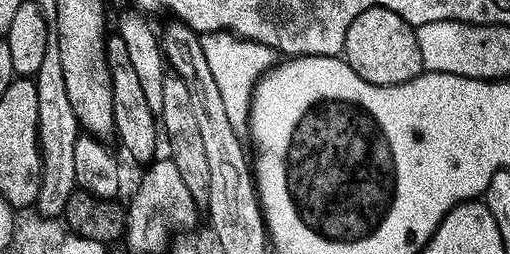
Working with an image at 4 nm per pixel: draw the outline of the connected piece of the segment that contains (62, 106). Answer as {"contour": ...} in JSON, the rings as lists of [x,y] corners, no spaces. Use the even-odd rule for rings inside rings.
{"contour":[[[51,38],[47,42],[47,54],[39,65],[35,77],[39,94],[39,138],[37,149],[41,152],[41,185],[35,205],[36,215],[57,218],[64,213],[67,198],[71,198],[77,188],[75,182],[75,142],[79,135],[79,125],[71,101],[67,98],[67,85],[63,78],[63,61],[59,58],[59,42]]]}

